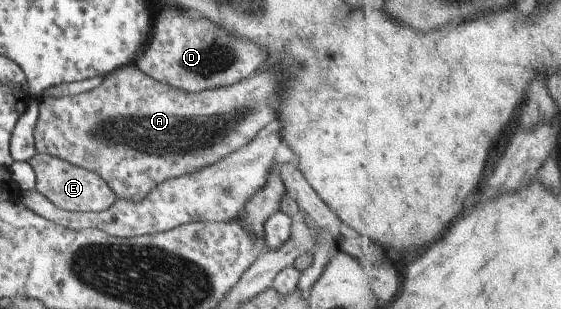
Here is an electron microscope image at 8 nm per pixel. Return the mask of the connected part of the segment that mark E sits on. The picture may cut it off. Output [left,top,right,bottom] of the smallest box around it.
[29,153,117,212]

